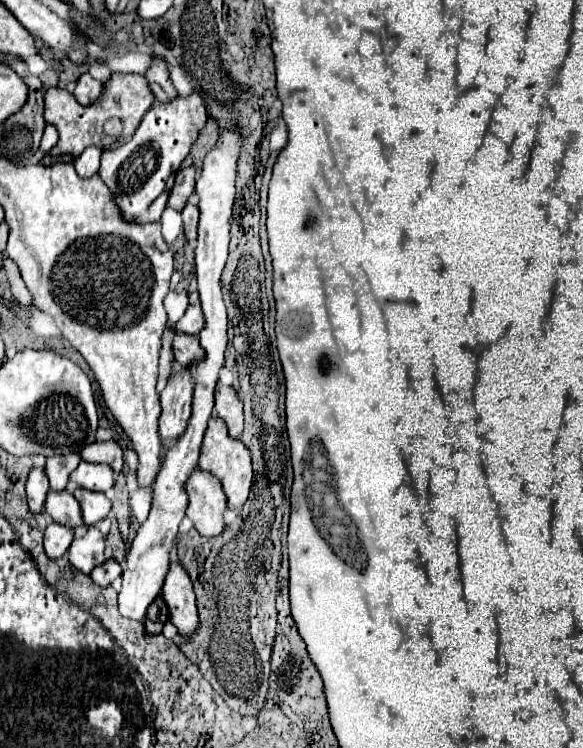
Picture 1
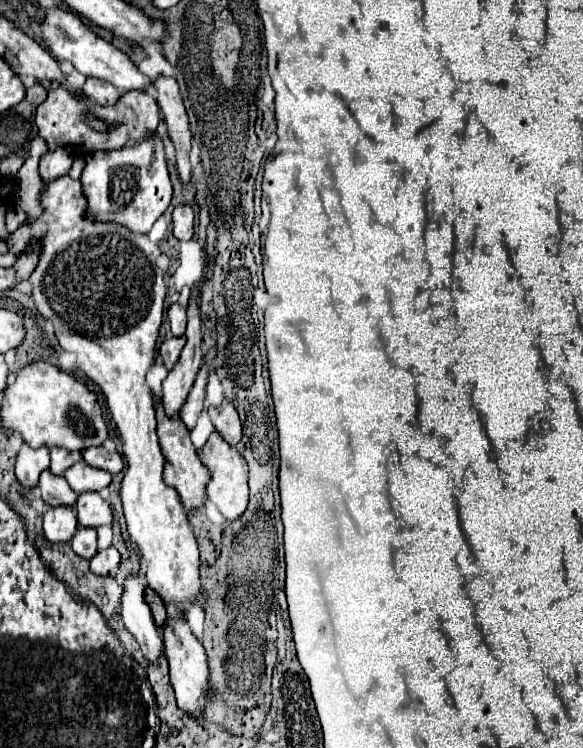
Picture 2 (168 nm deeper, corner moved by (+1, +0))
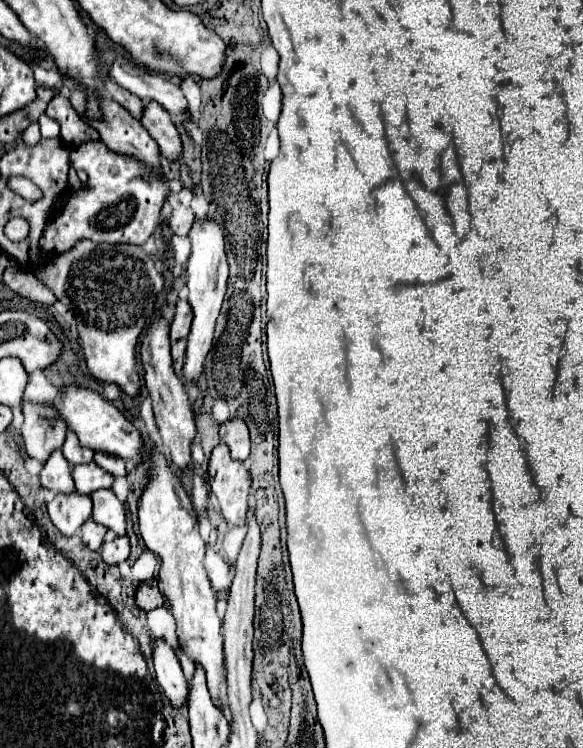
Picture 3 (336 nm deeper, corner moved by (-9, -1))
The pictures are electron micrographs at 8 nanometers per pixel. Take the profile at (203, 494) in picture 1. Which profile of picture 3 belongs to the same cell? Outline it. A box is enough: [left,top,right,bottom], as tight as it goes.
[140,319,198,471]

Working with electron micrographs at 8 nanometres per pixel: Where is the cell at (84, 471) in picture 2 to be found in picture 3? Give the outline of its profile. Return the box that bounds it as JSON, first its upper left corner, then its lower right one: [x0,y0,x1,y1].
[72,461,114,495]

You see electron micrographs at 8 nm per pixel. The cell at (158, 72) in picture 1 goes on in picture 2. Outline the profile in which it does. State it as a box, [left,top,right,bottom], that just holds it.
[154,78,190,182]

